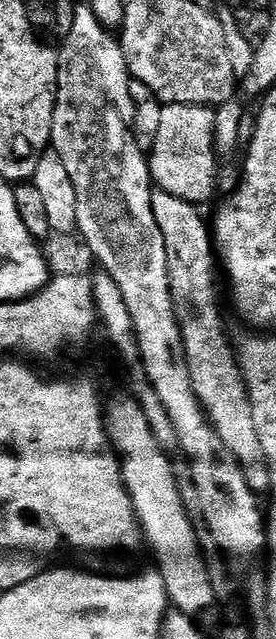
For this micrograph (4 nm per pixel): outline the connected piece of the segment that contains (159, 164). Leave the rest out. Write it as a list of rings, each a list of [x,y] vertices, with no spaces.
[[[167,105],[162,107],[162,122],[158,125],[158,138],[150,153],[152,183],[159,191],[174,194],[197,206],[217,195],[218,153],[214,142],[215,111],[198,105]]]

